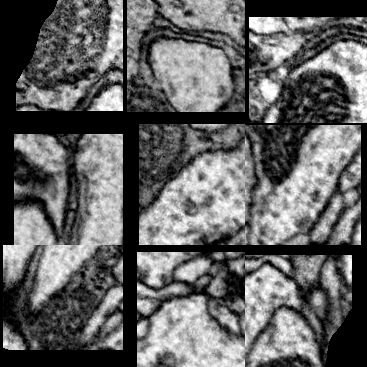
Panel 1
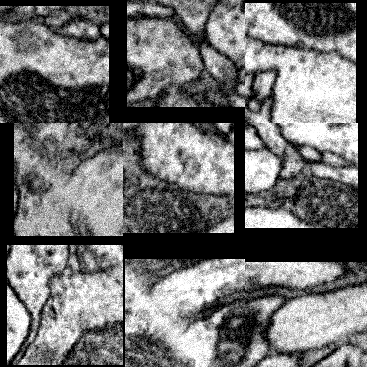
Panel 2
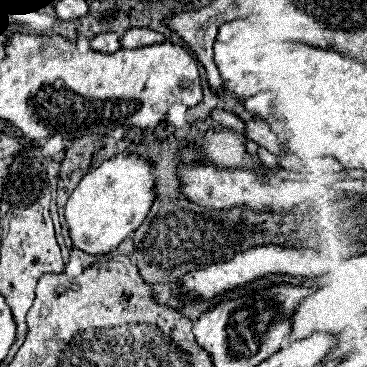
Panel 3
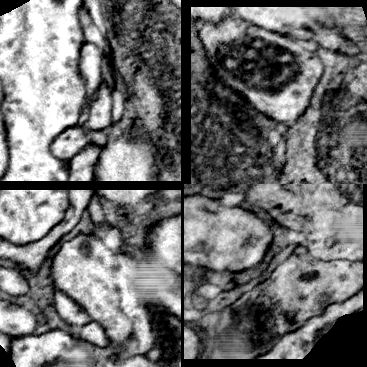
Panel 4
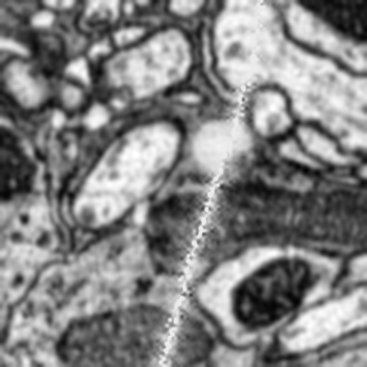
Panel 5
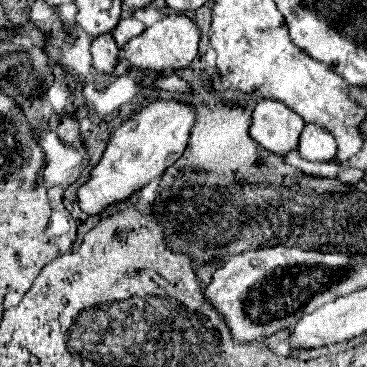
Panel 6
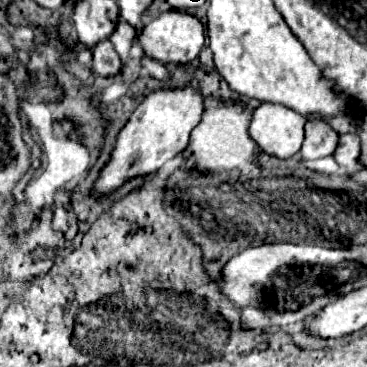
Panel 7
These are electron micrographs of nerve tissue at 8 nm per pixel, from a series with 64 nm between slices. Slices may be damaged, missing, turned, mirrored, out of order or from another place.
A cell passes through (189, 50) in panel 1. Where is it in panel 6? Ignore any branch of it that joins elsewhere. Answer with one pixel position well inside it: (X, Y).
(141, 151)

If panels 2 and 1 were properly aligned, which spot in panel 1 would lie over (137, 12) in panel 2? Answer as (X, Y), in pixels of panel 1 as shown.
(333, 208)

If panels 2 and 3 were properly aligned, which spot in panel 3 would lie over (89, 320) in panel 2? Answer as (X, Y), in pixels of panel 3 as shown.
(80, 327)

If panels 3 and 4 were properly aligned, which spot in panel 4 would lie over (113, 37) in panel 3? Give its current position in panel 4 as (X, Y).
(82, 330)

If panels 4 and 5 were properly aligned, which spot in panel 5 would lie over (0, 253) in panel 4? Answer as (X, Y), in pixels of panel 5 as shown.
(217, 1)

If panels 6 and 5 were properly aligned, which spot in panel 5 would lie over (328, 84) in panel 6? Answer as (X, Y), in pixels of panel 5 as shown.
(329, 78)

